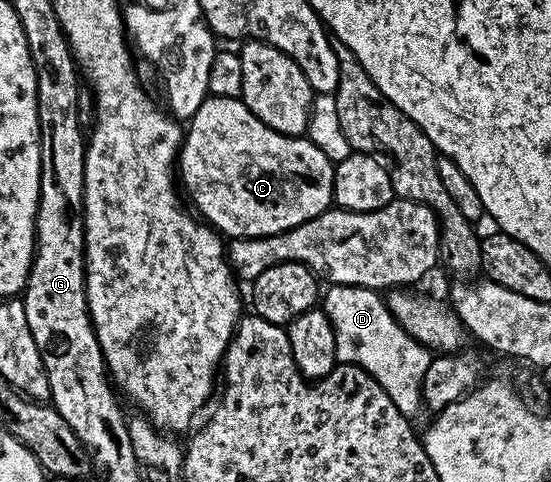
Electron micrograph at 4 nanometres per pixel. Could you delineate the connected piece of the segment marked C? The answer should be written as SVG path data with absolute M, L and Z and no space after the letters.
M212 96L205 98L203 104L199 104L199 112L195 112L195 116L188 119L187 129L184 131L179 151L179 182L187 198L187 193L189 193L189 198L193 201L194 207L192 206L192 209L204 221L208 222L218 234L229 240L262 238L263 236L278 234L284 230L295 228L307 220L319 216L324 210L330 209L334 205L333 168L334 163L330 162L329 158L308 137L280 134L271 128L267 128L267 124L263 124L263 120L259 120L259 116L251 113L240 98L214 98Z

